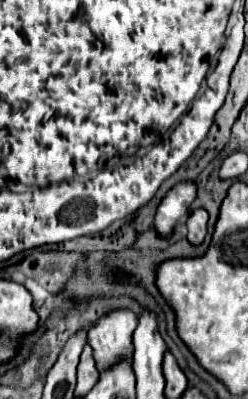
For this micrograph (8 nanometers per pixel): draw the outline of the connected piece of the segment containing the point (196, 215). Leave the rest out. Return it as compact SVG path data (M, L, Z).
M196 208L190 212L190 216L186 220L186 228L188 228L188 240L192 244L200 244L204 240L206 222L208 222L208 212L204 208Z

